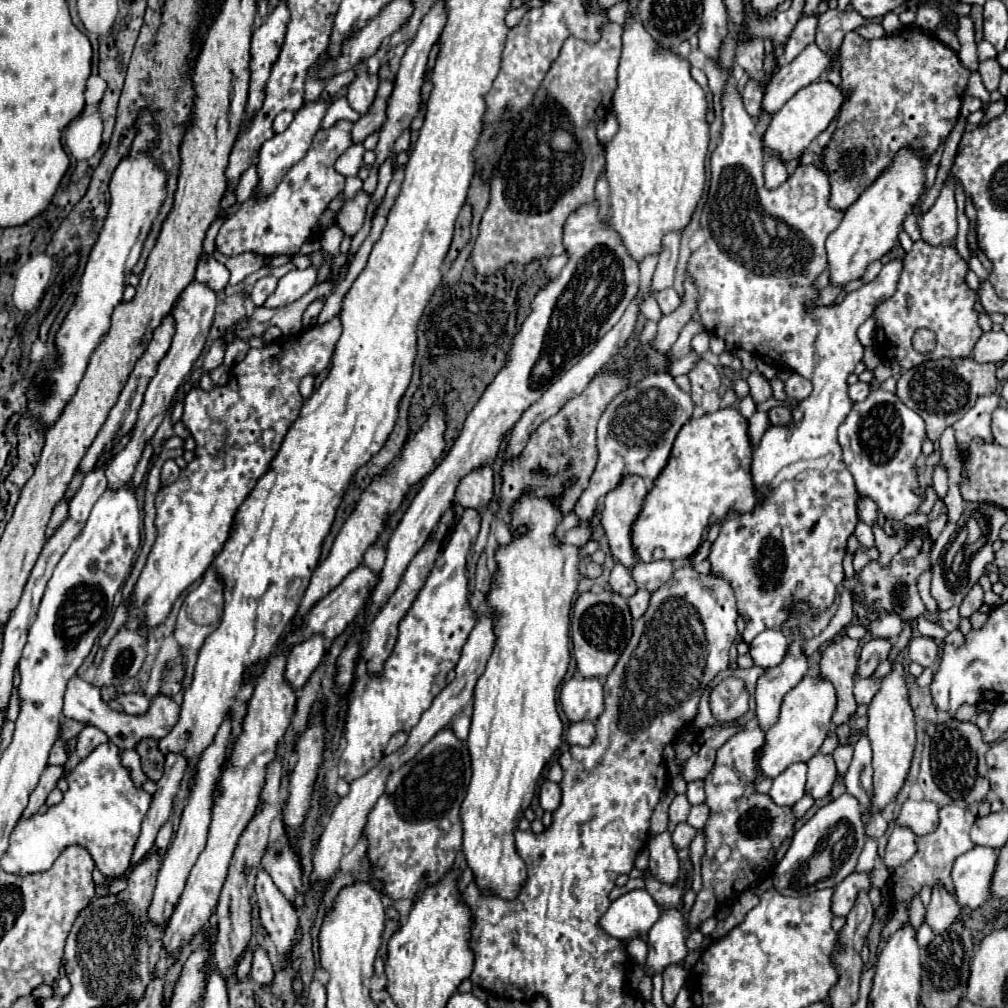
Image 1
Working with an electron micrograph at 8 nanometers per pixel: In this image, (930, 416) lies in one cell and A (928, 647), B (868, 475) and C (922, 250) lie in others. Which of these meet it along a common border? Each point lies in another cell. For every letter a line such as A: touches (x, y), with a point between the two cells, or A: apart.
A: apart
B: touches (914, 412)
C: touches (936, 359)

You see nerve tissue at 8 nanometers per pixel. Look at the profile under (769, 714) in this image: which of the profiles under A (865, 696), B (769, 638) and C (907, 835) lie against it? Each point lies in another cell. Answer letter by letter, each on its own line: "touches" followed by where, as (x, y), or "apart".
A: apart
B: touches (783, 658)
C: apart

